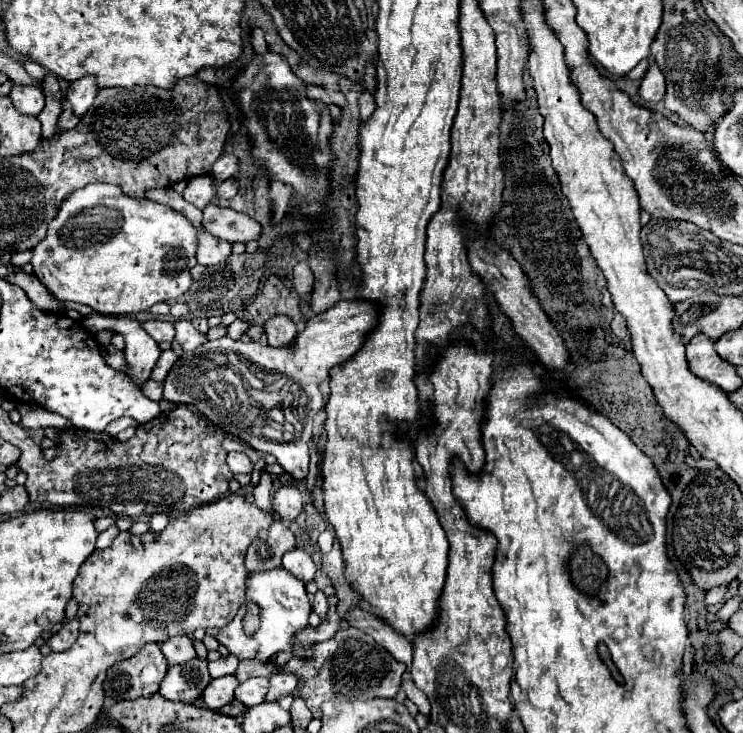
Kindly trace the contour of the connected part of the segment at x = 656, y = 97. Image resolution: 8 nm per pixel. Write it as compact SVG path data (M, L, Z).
M651 63L647 73L643 75L641 85L639 85L639 95L645 101L653 101L653 103L663 99L663 95L665 95L665 77L663 77L661 69L657 67L657 63Z

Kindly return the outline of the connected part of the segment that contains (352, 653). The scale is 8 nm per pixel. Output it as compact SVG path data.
M355 627L341 629L333 639L325 643L315 645L315 659L313 661L301 661L293 657L287 665L281 667L283 673L293 673L297 677L297 683L301 687L301 697L307 701L311 713L317 717L321 715L321 703L329 699L343 699L343 701L355 701L359 695L361 699L375 699L375 697L395 697L397 689L401 685L401 677L405 673L405 665L399 661L391 661L391 653L383 649L375 639L371 639L367 633Z

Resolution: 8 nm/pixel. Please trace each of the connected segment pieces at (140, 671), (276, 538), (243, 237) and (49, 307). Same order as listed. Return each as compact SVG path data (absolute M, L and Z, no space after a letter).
M147 643L141 651L125 661L119 661L107 669L105 699L109 703L121 699L149 697L159 691L159 685L167 673L167 659L157 643Z
M275 519L269 529L263 529L259 537L251 543L247 551L247 571L257 573L257 571L267 571L267 569L277 569L281 567L281 557L295 549L295 535L279 521Z
M209 203L203 211L203 225L213 237L225 239L229 243L249 243L259 241L261 237L261 225L255 219L215 203Z
M17 271L17 273L7 273L5 279L11 281L13 285L19 285L19 287L27 293L27 297L29 297L41 311L51 311L51 313L65 311L65 309L57 303L57 299L43 287L43 283L41 283L37 277L27 275L27 273L23 273L23 271Z

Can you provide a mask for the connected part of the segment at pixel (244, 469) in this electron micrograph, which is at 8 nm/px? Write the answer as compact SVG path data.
M231 451L227 455L227 465L233 473L251 473L253 471L253 463L249 461L249 457L241 451Z

